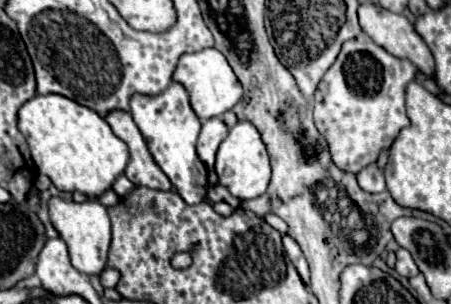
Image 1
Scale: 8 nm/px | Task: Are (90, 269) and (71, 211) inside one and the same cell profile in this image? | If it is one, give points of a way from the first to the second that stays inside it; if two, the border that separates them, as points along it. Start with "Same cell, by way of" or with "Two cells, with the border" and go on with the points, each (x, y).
Same cell, by way of (82, 246)

